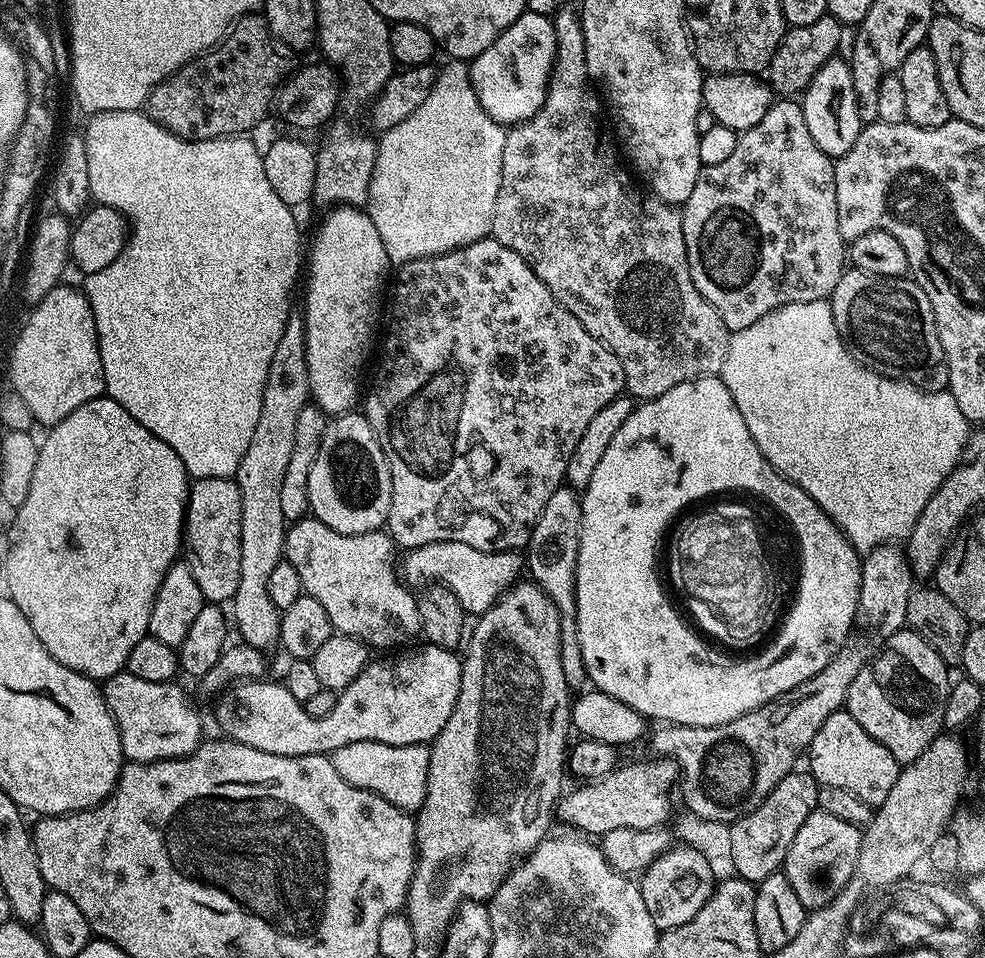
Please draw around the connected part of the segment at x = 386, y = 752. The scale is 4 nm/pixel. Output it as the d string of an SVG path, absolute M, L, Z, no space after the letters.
M350 742L350 746L342 746L330 753L334 770L350 782L350 786L358 786L362 790L370 790L386 802L398 806L404 812L415 813L426 798L426 778L430 770L431 747L428 744L407 744L406 746L390 746L386 742Z

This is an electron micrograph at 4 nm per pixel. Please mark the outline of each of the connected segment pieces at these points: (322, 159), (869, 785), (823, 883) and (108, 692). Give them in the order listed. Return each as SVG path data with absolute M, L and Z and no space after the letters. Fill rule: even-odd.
M339 120L327 129L328 137L325 138L324 145L319 145L316 153L312 200L328 204L327 206L364 206L368 202L370 178L374 174L377 141L371 140L366 133L359 132L354 125Z
M847 710L830 714L830 718L822 722L808 747L807 760L807 771L812 773L817 784L825 788L850 790L850 794L873 806L886 802L886 794L890 794L902 767L894 754L882 746L882 742L870 738L870 734L866 734L866 730L854 722Z
M819 810L812 812L810 818L802 822L802 830L794 834L794 842L786 854L782 871L790 886L794 886L798 902L802 902L806 910L834 902L853 883L861 835L861 829L857 825Z
M127 670L115 672L103 681L102 691L104 701L112 711L114 722L118 726L118 734L122 742L125 761L134 764L149 764L155 760L169 760L179 756L189 756L200 747L200 716L194 705L188 701L188 696L179 688L176 682L142 682L142 678L134 678Z

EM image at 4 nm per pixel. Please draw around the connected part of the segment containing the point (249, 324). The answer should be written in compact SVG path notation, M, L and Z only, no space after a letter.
M140 110L135 112L97 112L89 120L92 121L89 122L88 129L83 129L82 135L86 146L86 158L90 166L90 186L94 189L95 203L105 204L108 208L118 210L130 225L128 241L124 243L122 254L118 254L118 258L114 258L114 262L110 262L110 266L106 266L106 270L87 273L85 280L88 281L82 284L82 291L88 297L96 323L98 346L102 354L104 391L114 402L118 402L118 406L122 406L122 410L126 410L126 414L130 414L130 418L134 418L142 426L146 426L146 430L150 430L150 434L162 438L162 442L166 442L170 446L170 450L174 450L174 454L178 454L178 458L182 458L182 466L186 466L189 477L196 480L235 477L238 466L242 462L242 454L246 454L246 446L250 446L250 438L254 438L254 426L258 426L258 414L262 414L262 394L266 386L266 374L270 374L270 362L274 358L274 350L278 350L278 341L282 339L282 330L286 330L286 322L290 315L288 303L292 300L292 287L295 286L296 279L298 279L298 284L302 276L302 244L300 248L300 228L296 225L295 214L292 213L295 211L286 202L282 202L282 198L278 198L278 194L274 194L270 181L266 178L261 149L259 147L256 149L255 142L248 140L252 138L247 135L223 136L217 140L184 140L181 136L167 132L162 126L155 124L148 115Z

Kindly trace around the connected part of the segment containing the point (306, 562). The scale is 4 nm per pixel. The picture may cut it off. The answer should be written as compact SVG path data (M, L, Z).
M305 518L289 523L284 534L284 555L298 570L305 593L318 598L326 610L333 629L339 635L361 640L369 649L396 648L411 636L419 637L420 609L413 589L402 579L398 560L392 557L394 545L387 531L377 530L366 534L342 534L315 518Z

